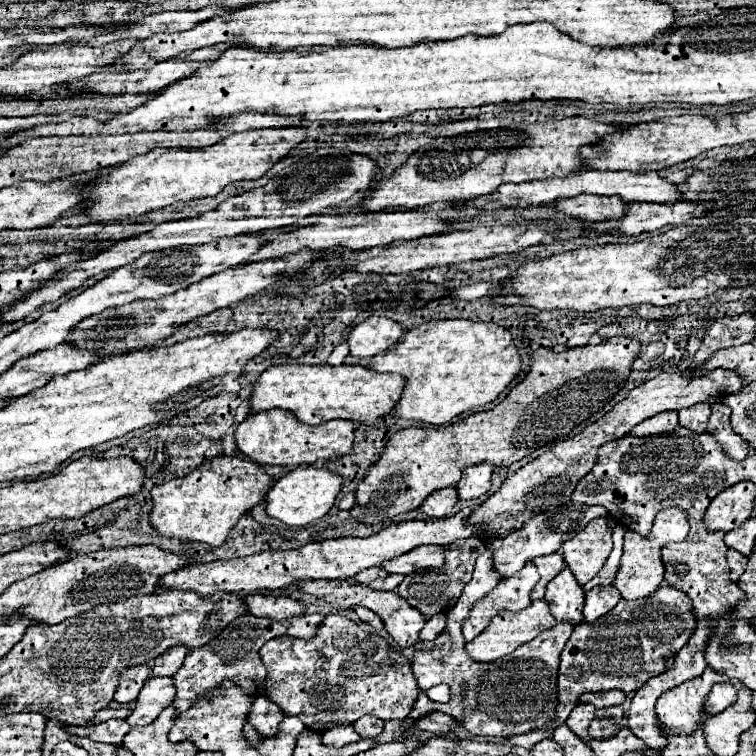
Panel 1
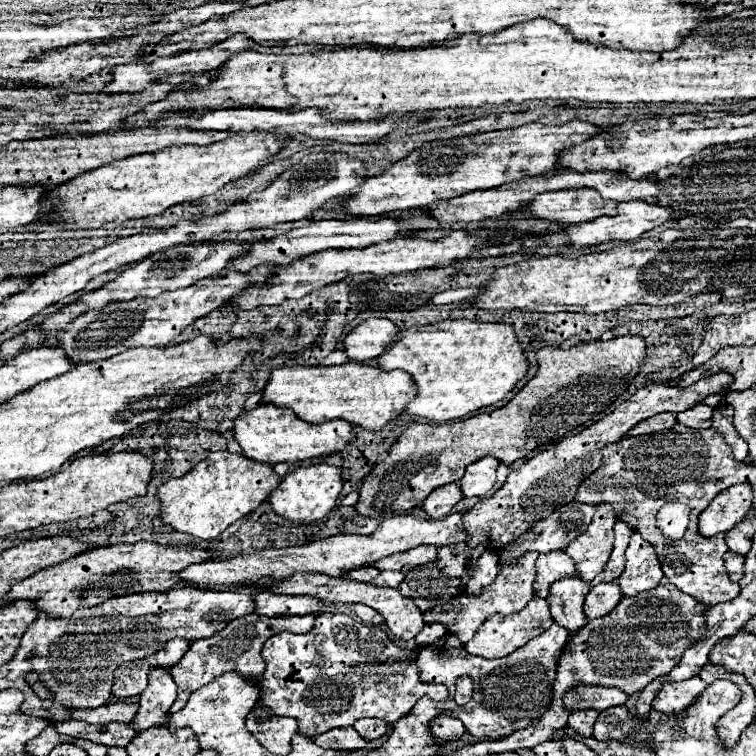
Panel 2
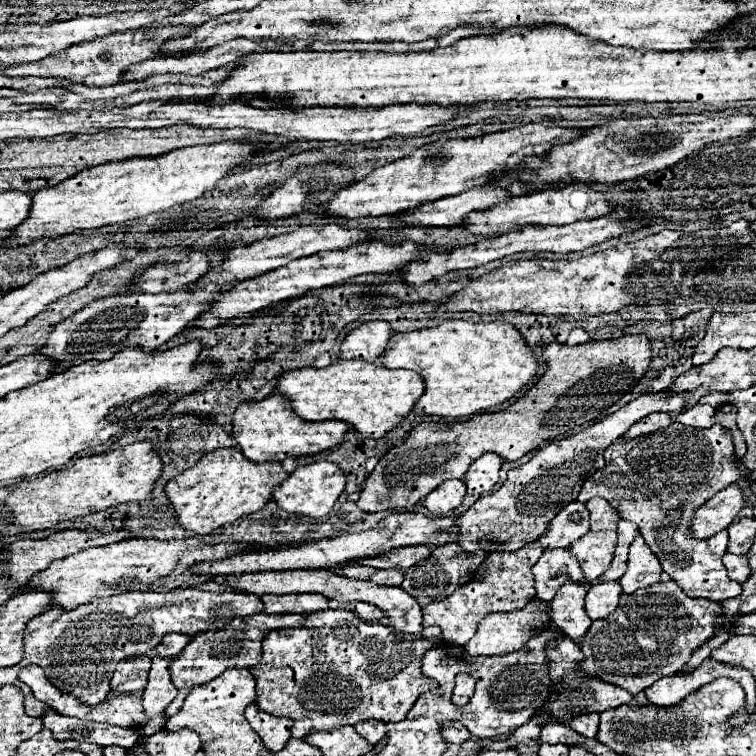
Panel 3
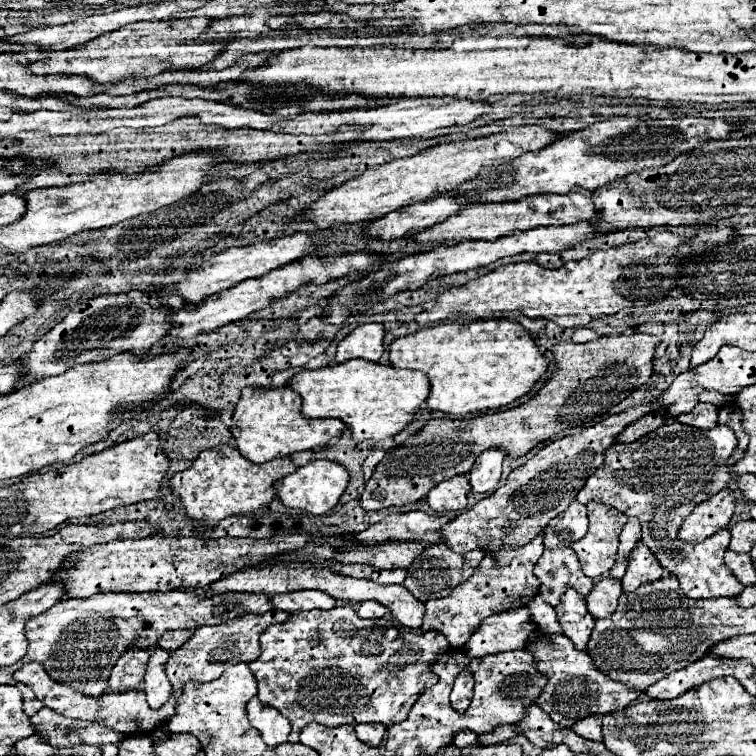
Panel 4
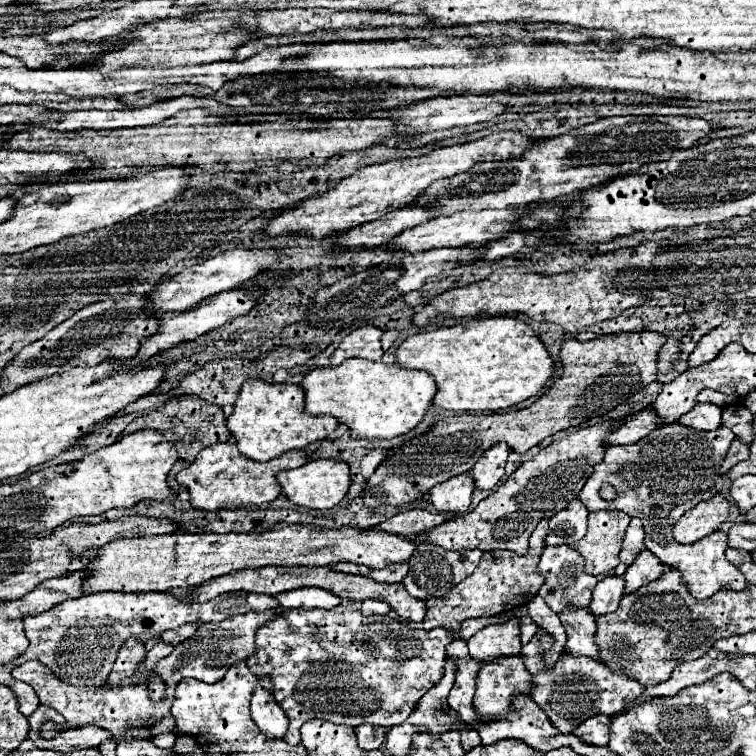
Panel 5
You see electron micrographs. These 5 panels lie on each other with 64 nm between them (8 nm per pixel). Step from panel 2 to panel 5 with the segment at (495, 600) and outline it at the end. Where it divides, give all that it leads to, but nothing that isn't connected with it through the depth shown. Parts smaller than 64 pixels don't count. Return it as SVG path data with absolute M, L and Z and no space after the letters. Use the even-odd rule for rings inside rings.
M540 520L536 530L530 536L530 552L526 556L518 556L508 550L492 550L486 552L476 566L474 574L456 584L450 592L444 596L428 596L426 598L426 618L424 628L432 630L436 626L446 626L450 630L458 630L458 626L468 618L480 618L480 616L496 616L508 610L514 610L516 606L528 604L544 584L544 578L538 572L538 560L544 550L544 540L548 532L548 520Z

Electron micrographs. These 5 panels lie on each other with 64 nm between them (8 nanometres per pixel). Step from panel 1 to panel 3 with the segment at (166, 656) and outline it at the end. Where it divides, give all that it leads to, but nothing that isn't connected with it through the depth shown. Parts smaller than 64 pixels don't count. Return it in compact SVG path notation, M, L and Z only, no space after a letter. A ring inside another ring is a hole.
M168 634L164 636L164 640L158 644L158 654L160 656L168 656L168 658L174 658L178 656L184 646L190 642L190 636L184 636L184 634Z

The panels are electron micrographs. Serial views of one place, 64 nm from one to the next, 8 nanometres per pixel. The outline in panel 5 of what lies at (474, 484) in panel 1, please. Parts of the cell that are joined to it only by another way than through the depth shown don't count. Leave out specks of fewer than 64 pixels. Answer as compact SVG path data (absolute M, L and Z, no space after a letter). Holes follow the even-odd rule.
M500 442L480 456L480 460L474 464L470 472L478 490L492 490L500 482L500 478L504 476L508 454L510 454L508 444Z

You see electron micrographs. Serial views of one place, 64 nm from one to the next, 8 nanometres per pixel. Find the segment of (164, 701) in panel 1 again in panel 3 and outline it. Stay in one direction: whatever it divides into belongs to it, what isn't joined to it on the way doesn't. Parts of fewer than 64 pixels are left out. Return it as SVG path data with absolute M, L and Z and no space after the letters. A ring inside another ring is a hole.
M162 656L152 658L152 668L150 668L148 684L144 690L144 710L150 716L150 722L138 730L142 736L156 734L164 728L166 724L164 710L176 696L176 688L168 674L168 662L170 660L164 660Z

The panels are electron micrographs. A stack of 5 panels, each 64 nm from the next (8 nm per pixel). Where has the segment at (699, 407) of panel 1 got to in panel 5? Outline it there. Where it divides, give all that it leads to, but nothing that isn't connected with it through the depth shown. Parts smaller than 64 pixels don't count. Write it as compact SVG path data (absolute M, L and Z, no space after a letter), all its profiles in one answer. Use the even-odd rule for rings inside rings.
M696 404L678 422L696 430L716 430L722 424L722 408L716 404Z

